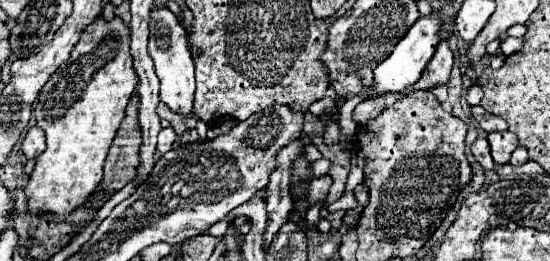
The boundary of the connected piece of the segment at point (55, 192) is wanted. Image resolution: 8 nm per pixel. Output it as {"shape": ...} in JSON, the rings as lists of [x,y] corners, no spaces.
{"shape":[[[115,16],[111,22],[97,18],[83,32],[79,44],[71,52],[71,58],[53,74],[53,78],[45,84],[43,92],[39,94],[35,104],[35,120],[37,126],[45,132],[47,150],[37,158],[31,180],[25,186],[31,216],[53,214],[57,222],[65,222],[73,210],[83,206],[93,196],[97,184],[103,180],[103,164],[107,152],[125,118],[125,108],[131,100],[131,94],[137,88],[137,74],[133,70],[129,38],[131,30],[123,24],[121,18]]]}

